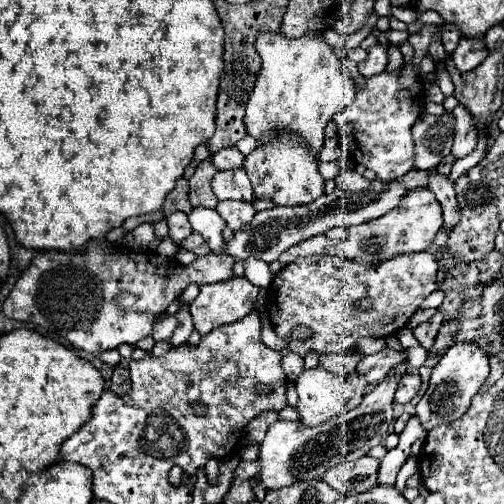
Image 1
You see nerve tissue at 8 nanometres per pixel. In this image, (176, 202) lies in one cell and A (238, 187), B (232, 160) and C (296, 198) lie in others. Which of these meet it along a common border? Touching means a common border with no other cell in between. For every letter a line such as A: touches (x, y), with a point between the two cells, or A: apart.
A: apart
B: apart
C: apart

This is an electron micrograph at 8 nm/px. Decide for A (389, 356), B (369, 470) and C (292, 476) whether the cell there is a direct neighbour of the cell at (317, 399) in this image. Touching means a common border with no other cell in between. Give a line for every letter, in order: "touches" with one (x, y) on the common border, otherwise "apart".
A: touches (362, 378)
B: apart
C: touches (333, 417)

